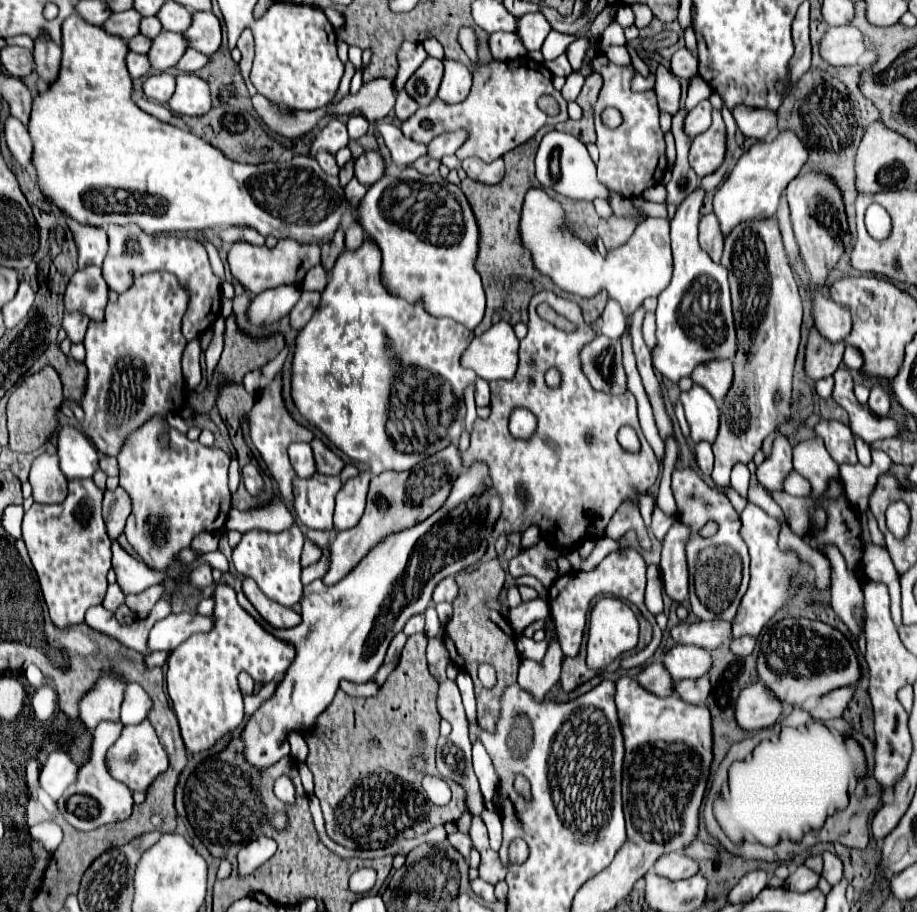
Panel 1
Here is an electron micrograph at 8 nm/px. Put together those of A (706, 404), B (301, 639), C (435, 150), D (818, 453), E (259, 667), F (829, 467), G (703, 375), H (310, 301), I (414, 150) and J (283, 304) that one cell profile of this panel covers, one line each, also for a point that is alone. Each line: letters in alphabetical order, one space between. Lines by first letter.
A
B
C
D F
E
G
H
I
J

